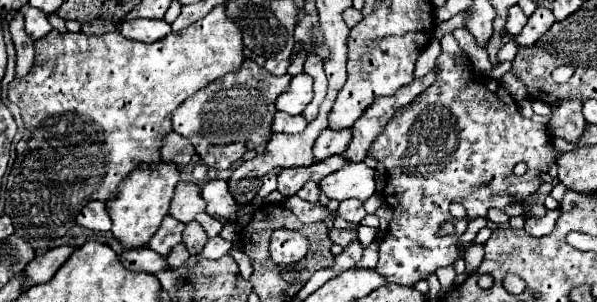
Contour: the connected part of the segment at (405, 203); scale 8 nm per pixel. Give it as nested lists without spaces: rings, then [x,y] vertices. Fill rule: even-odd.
[[[440,52],[436,58],[436,80],[428,86],[406,110],[398,112],[398,118],[386,126],[386,130],[378,136],[378,142],[370,148],[370,156],[384,164],[388,178],[384,188],[384,200],[392,208],[394,216],[388,226],[388,234],[380,244],[380,260],[376,272],[386,278],[388,284],[414,286],[418,280],[424,280],[440,266],[450,266],[458,260],[458,240],[466,232],[468,218],[456,220],[452,218],[448,206],[458,202],[466,208],[468,216],[486,216],[490,208],[504,208],[514,202],[524,202],[532,196],[540,184],[542,172],[548,172],[550,166],[558,160],[558,152],[552,146],[552,138],[548,134],[546,124],[538,124],[534,120],[524,118],[518,112],[516,100],[508,94],[508,90],[496,80],[482,80],[468,66],[470,56],[464,54],[466,64],[458,64],[456,56]],[[524,162],[528,166],[524,176],[514,174],[514,166]],[[444,222],[454,224],[454,234],[440,236],[440,226]]]

